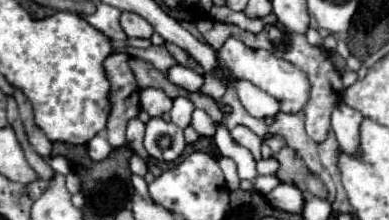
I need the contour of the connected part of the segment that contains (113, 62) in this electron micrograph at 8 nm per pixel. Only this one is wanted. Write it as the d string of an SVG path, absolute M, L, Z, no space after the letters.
M111 53L105 59L105 71L111 81L111 115L107 121L107 141L111 147L125 145L125 127L141 111L141 89L129 65L131 55Z

